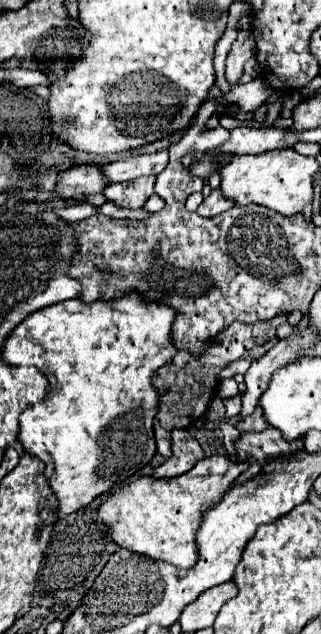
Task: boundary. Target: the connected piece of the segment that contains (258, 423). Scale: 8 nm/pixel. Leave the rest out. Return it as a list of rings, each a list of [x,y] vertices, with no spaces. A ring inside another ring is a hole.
[[[256,406],[256,410],[254,410],[250,416],[242,418],[242,420],[236,424],[236,428],[238,428],[240,432],[248,432],[248,430],[260,432],[260,430],[266,430],[266,428],[268,428],[268,422],[266,422],[264,416],[262,416],[262,408]]]

